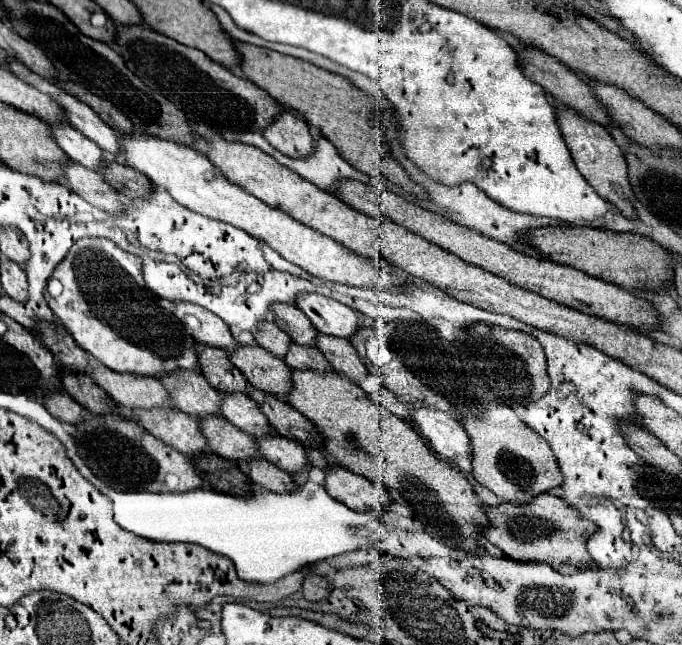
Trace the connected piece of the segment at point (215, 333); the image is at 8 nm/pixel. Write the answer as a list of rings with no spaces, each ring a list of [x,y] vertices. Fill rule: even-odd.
[[[172,302],[172,306],[174,306],[174,316],[184,324],[186,332],[196,342],[224,350],[232,346],[230,330],[216,314],[188,302]]]

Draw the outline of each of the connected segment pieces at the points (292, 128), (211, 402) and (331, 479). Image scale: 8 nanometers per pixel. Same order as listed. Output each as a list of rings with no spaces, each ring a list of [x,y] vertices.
[[[284,108],[284,112],[280,112],[280,116],[276,116],[276,120],[270,124],[270,128],[266,128],[262,132],[262,136],[276,150],[280,150],[292,158],[306,156],[314,148],[314,144],[312,144],[314,138],[308,132],[308,124],[288,108]]]
[[[176,370],[158,376],[172,404],[190,416],[220,414],[220,392],[198,370]]]
[[[328,466],[324,472],[326,472],[326,478],[324,478],[326,492],[332,498],[346,504],[348,508],[354,508],[360,512],[372,510],[372,508],[378,508],[380,512],[384,512],[388,508],[390,496],[382,486],[340,466]]]

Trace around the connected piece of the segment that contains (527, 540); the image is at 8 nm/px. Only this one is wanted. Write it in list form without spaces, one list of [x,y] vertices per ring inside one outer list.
[[[544,492],[540,496],[534,496],[528,504],[504,502],[498,506],[488,506],[484,510],[490,520],[490,528],[480,528],[480,532],[508,558],[548,562],[562,574],[576,574],[580,562],[594,566],[590,554],[586,552],[586,538],[596,530],[596,526],[592,522],[582,520],[578,512],[572,510],[558,496]]]

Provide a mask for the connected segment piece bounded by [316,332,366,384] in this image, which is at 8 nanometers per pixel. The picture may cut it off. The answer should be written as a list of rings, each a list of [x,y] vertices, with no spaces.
[[[318,332],[318,336],[316,336],[316,348],[322,350],[324,358],[332,364],[332,368],[336,372],[348,376],[356,384],[358,384],[360,378],[364,378],[366,366],[358,358],[358,354],[356,354],[354,346],[350,344],[350,340]]]

